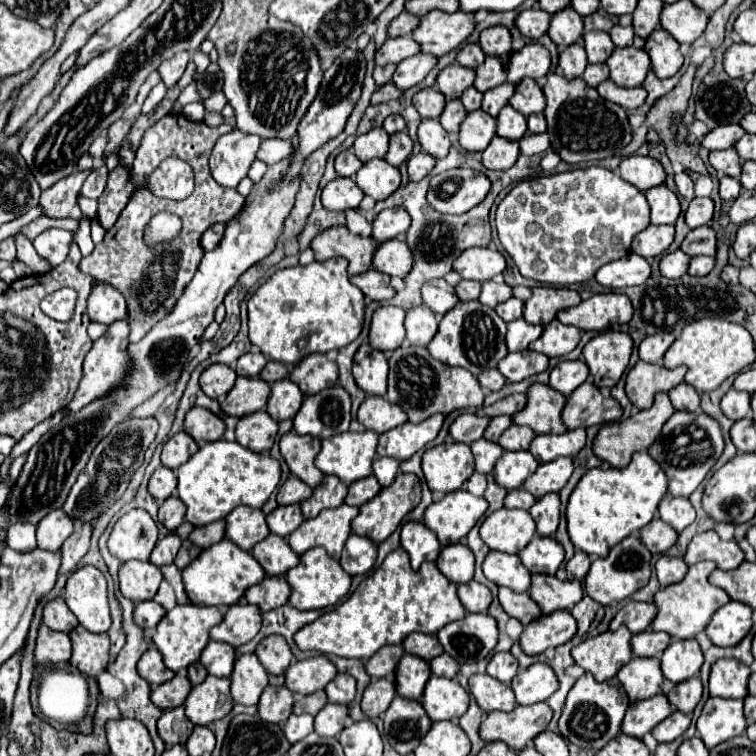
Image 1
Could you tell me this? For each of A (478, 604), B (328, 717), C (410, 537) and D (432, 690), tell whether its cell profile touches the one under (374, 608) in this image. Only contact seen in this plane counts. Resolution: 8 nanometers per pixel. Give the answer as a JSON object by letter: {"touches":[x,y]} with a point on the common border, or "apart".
{"A":{"touches":[460,600]},"B":"apart","C":{"touches":[409,561]},"D":"apart"}

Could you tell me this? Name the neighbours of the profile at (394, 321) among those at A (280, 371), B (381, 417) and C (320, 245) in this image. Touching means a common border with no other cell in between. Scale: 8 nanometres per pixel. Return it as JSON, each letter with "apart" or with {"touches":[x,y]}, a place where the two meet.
{"A":"apart","B":"apart","C":"apart"}

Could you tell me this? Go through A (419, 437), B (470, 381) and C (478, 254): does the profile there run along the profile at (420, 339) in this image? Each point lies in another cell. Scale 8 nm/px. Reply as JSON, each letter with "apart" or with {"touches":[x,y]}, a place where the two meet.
{"A":"apart","B":{"touches":[416,345]},"C":"apart"}

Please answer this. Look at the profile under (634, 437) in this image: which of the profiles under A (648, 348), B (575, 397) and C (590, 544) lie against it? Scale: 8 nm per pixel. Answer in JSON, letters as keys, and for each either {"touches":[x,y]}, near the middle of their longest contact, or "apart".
{"A":"apart","B":{"touches":[610,422]},"C":{"touches":[629,461]}}

